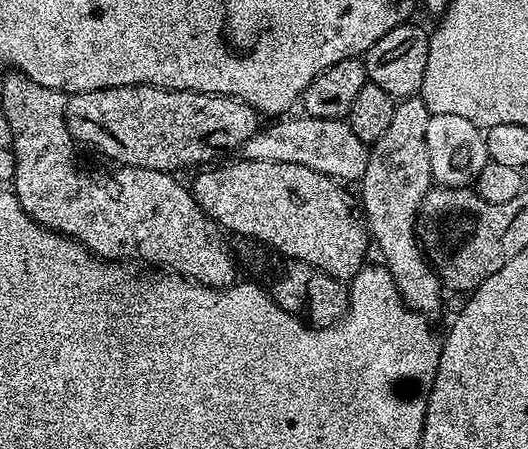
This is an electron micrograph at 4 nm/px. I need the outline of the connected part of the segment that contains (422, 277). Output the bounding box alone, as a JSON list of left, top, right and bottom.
[358,98,442,312]

